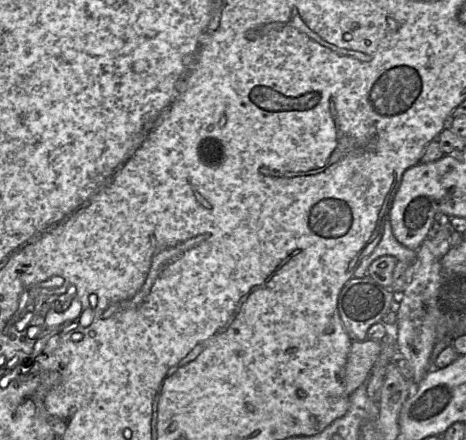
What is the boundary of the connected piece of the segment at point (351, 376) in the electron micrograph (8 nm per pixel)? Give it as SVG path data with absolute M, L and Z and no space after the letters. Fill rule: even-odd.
M366 339L353 341L348 355L344 387L351 395L359 386L367 381L377 362L382 349L382 342Z

